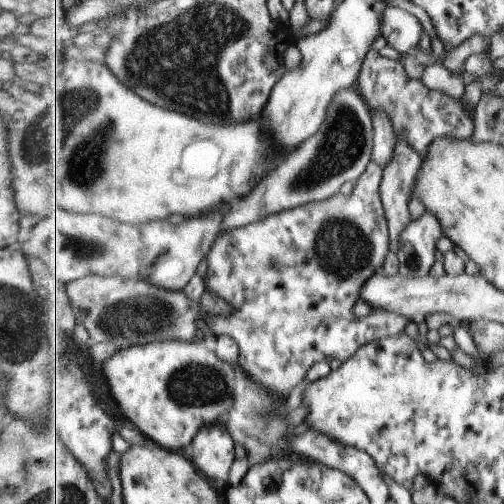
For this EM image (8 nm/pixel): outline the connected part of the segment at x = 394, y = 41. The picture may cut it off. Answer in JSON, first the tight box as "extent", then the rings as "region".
{"extent":[381,5,423,54],"region":[[[388,5],[381,14],[381,34],[387,44],[400,54],[417,48],[423,32],[419,18],[403,8]]]}

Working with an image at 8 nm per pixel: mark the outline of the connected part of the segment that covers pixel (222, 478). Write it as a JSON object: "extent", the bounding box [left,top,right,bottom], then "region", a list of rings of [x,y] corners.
{"extent":[188,426,235,484],"region":[[[203,426],[197,432],[196,438],[192,441],[188,451],[193,458],[195,466],[207,478],[212,478],[217,484],[225,484],[229,480],[231,466],[235,462],[235,440],[223,426]]]}

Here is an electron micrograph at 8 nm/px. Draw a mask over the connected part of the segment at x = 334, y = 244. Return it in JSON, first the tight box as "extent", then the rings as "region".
{"extent":[204,160,411,402],"region":[[[372,160],[362,176],[358,178],[354,189],[348,195],[339,193],[323,202],[310,202],[294,209],[269,215],[267,218],[247,224],[247,226],[233,228],[229,232],[221,233],[206,258],[208,270],[204,276],[207,290],[213,292],[219,298],[223,298],[234,309],[229,316],[207,314],[205,322],[208,328],[216,337],[219,335],[229,335],[237,340],[237,344],[240,346],[240,362],[238,365],[247,372],[247,376],[251,380],[255,380],[261,386],[267,386],[269,390],[277,392],[277,394],[283,397],[285,402],[287,401],[287,396],[293,392],[293,388],[299,382],[303,382],[305,378],[308,378],[308,372],[312,369],[313,365],[332,358],[344,363],[352,356],[355,356],[362,346],[403,333],[403,330],[407,328],[407,324],[411,320],[407,316],[391,314],[391,312],[389,312],[389,316],[366,316],[365,318],[357,318],[355,316],[355,304],[357,304],[357,301],[361,297],[361,288],[365,286],[365,282],[368,282],[373,274],[377,273],[377,270],[380,270],[384,266],[387,254],[390,252],[390,230],[380,191],[383,178],[384,168],[380,164],[377,164],[375,160]]]}

